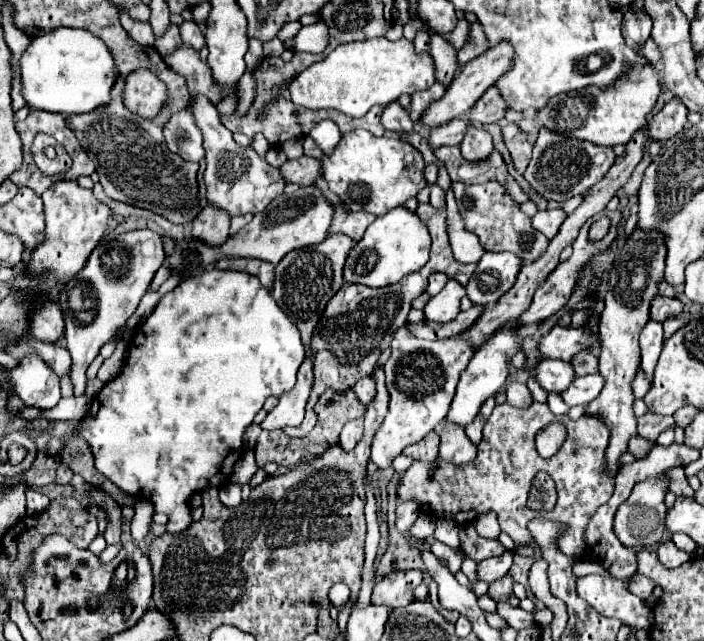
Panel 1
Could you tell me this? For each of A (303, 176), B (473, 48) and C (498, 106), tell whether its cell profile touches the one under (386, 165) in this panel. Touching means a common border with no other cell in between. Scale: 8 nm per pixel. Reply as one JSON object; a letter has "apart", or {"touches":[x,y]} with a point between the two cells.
{"A":{"touches":[320,169]},"B":"apart","C":"apart"}

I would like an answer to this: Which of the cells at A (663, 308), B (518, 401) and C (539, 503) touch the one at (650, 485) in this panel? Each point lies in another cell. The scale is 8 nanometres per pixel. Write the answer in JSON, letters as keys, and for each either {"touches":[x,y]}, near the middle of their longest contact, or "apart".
{"A":"apart","B":"apart","C":"apart"}

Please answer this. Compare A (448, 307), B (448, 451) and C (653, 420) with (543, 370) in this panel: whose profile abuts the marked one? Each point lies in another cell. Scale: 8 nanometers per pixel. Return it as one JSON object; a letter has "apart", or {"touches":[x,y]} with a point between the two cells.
{"A":"apart","B":"apart","C":"apart"}

